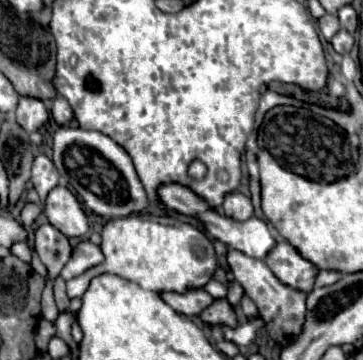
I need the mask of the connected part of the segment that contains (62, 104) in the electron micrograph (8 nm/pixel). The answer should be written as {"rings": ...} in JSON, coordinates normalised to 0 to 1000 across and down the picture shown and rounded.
{"rings":[[[152,267],[146,272],[140,322],[152,328],[157,344],[190,344],[201,333],[201,306],[190,300],[190,283],[174,267]]]}

